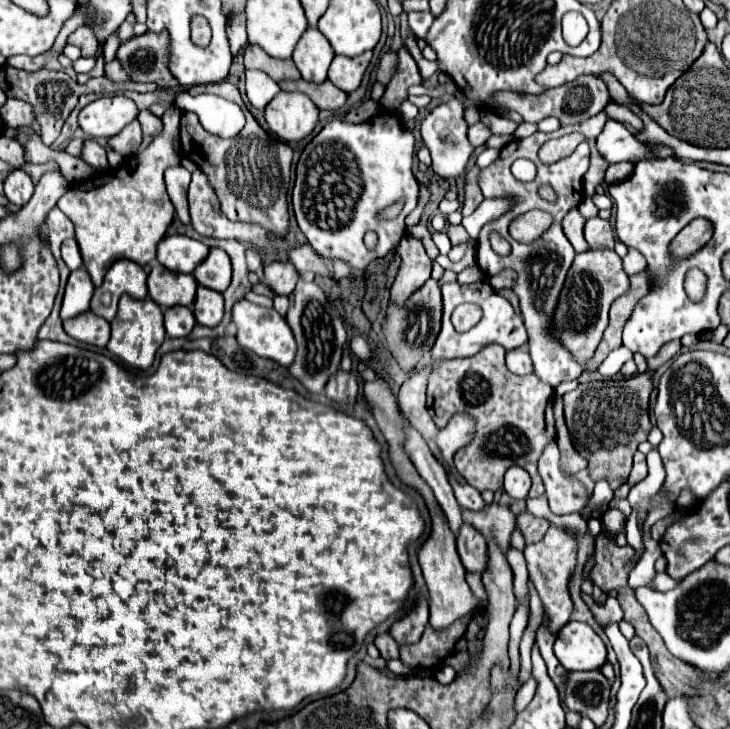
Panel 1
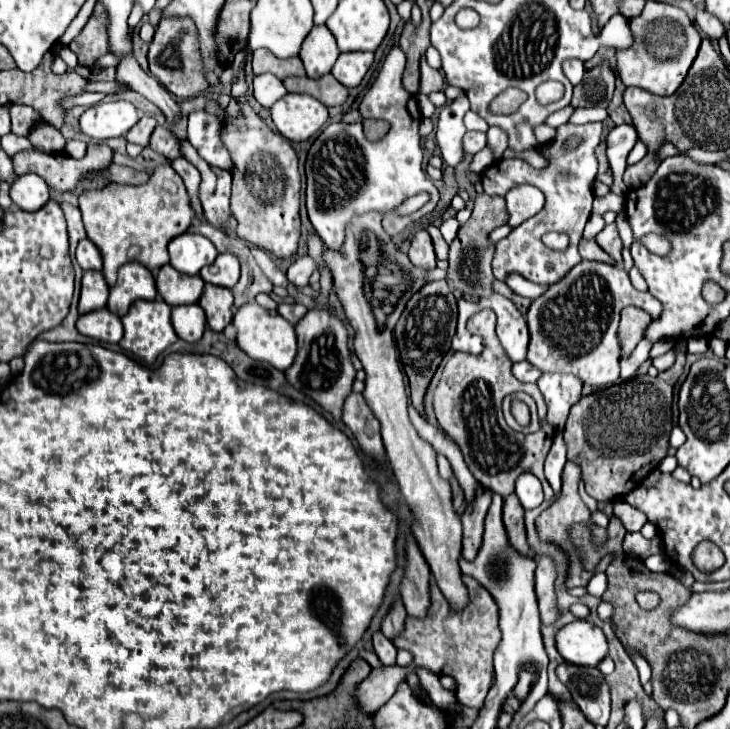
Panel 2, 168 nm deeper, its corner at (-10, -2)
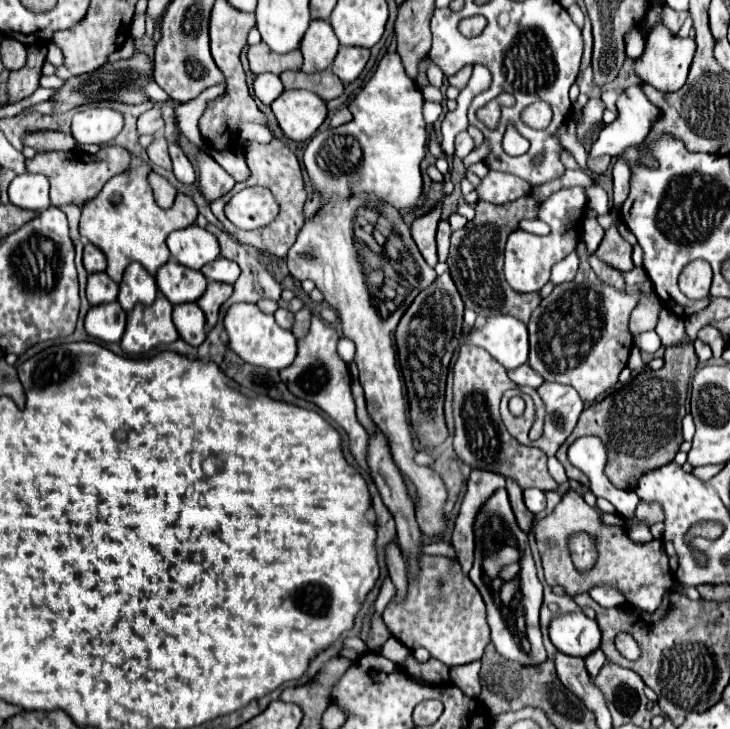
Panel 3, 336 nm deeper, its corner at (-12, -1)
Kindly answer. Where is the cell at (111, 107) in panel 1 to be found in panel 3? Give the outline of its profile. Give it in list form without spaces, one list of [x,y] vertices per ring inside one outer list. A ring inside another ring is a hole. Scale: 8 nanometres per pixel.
[[[86,108],[72,118],[72,136],[78,144],[106,144],[122,130],[124,118],[110,108]]]

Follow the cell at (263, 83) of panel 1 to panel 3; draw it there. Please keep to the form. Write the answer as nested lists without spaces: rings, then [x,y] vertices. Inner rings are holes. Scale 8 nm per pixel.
[[[258,74],[254,80],[254,94],[260,102],[272,104],[280,94],[284,86],[276,74]]]

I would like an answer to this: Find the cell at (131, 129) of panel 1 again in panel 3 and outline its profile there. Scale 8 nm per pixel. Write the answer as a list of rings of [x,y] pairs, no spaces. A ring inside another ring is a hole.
[[[160,106],[150,108],[138,118],[138,134],[158,134],[162,132],[162,128],[164,128],[164,120],[162,120]]]

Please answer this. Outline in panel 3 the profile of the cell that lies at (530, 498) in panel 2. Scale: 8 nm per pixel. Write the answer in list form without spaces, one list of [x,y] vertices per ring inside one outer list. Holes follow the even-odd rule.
[[[526,488],[524,490],[524,502],[532,514],[538,514],[546,508],[546,496],[538,488]]]

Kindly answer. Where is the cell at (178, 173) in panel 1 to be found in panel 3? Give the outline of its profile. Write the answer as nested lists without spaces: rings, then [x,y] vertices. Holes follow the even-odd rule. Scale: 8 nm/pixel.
[[[170,144],[170,158],[174,164],[174,174],[182,184],[194,184],[196,176],[194,176],[194,168],[190,164],[190,160],[186,158],[186,154],[182,152],[182,148],[178,144]]]

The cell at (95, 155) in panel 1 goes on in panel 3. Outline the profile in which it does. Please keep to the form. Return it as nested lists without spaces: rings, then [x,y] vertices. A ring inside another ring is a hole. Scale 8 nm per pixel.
[[[102,146],[98,154],[86,154],[82,150],[36,154],[32,160],[26,160],[26,168],[28,168],[28,172],[44,174],[50,180],[52,206],[60,208],[66,204],[76,204],[76,206],[88,204],[112,176],[122,174],[130,168],[130,160],[132,160],[132,156],[126,148],[106,146],[106,150],[104,150],[104,146]]]

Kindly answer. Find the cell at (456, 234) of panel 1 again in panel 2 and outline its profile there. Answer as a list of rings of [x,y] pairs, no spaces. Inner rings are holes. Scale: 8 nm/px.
[[[478,193],[474,201],[472,217],[460,225],[456,239],[450,245],[450,269],[448,269],[448,281],[462,293],[466,299],[480,299],[492,295],[492,257],[494,257],[494,245],[488,241],[488,233],[500,225],[506,223],[506,203],[504,197],[490,197],[486,193]]]

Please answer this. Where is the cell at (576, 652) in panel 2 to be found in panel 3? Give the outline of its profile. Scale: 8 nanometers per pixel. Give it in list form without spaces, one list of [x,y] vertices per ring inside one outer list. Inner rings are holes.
[[[566,612],[566,614],[558,614],[556,618],[552,618],[550,626],[548,626],[548,634],[552,644],[570,656],[588,656],[590,652],[594,652],[600,646],[600,628],[598,624],[584,616],[582,612]]]

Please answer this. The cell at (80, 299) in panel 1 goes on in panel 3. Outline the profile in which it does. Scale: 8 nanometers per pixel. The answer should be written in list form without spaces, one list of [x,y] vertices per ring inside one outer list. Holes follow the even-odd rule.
[[[90,274],[88,276],[88,286],[86,286],[86,298],[92,306],[104,304],[104,302],[114,302],[118,296],[118,284],[106,274]]]

